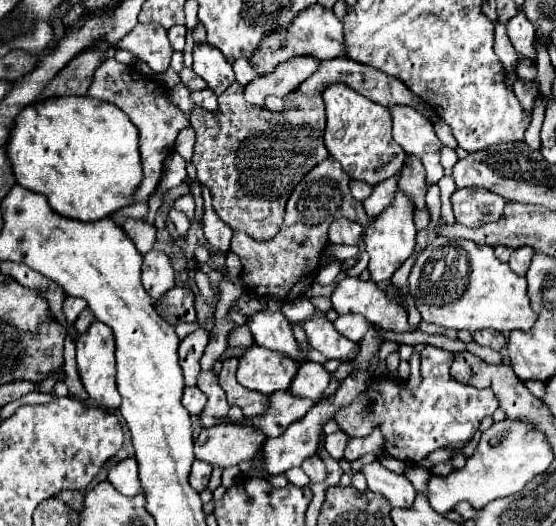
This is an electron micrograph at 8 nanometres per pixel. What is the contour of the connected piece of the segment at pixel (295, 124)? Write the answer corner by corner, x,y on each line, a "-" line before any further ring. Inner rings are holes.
345,57
321,63
319,69
297,87
297,91
291,91
291,95
283,97
283,113
273,113
265,107
247,103
243,97
243,87
239,83
233,83
219,97
219,109
215,113
193,107
189,115
191,127
197,133
193,153
197,179
201,185
209,187
215,213
233,231
243,231
259,241
273,239
279,233
285,203
293,187
303,179
303,175
307,175
307,171
311,171
311,167
329,157
323,143
323,89
333,83
345,83
383,107
409,105
425,113
427,117
433,113
433,109
423,103
413,91
409,91
403,81
373,67
361,63
357,65
355,61

